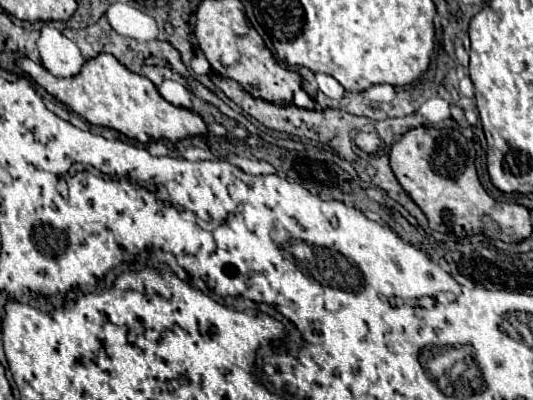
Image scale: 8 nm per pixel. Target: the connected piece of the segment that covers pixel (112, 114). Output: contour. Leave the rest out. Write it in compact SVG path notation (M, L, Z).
M101 53L93 59L89 59L83 65L83 71L69 79L51 75L43 65L33 63L27 57L19 59L17 65L27 75L31 75L31 79L35 83L39 83L47 93L51 93L61 103L69 105L75 113L85 117L89 123L115 129L115 131L119 131L131 139L137 139L141 143L155 143L155 141L177 143L181 139L207 133L207 127L197 113L193 113L189 109L175 107L169 101L165 101L161 97L161 93L157 91L157 87L149 79L129 71L113 55Z

